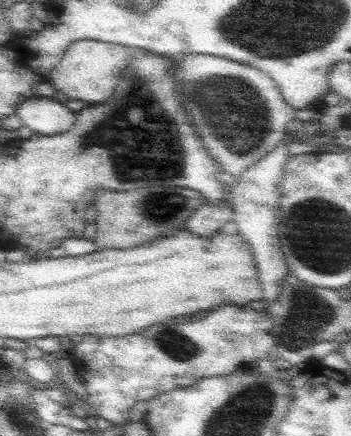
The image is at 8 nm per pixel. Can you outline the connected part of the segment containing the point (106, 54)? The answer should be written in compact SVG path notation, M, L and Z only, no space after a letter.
M77 41L74 42L48 75L55 88L71 100L81 100L88 105L101 104L114 95L121 73L127 68L132 58L129 47L109 42Z

